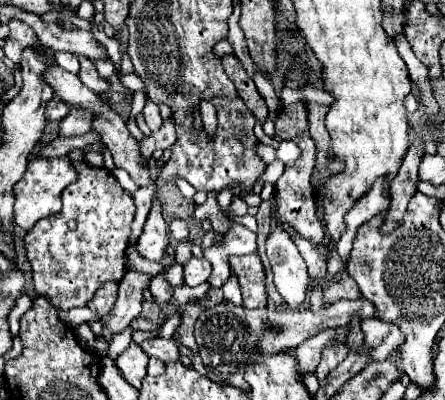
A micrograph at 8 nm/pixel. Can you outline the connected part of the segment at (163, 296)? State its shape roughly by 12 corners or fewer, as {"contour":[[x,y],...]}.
{"contour":[[163,274],[152,278],[149,289],[156,302],[167,302],[173,286]]}

